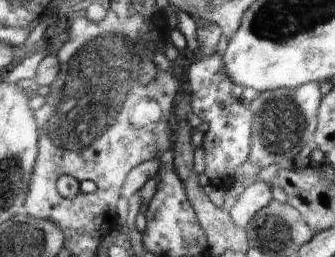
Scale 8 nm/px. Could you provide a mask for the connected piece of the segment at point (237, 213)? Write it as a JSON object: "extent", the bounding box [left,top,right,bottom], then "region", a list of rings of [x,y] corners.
{"extent":[229,181,273,229],"region":[[[260,181],[245,187],[237,203],[229,211],[229,217],[237,229],[245,229],[251,217],[255,216],[273,200],[269,182]]]}

